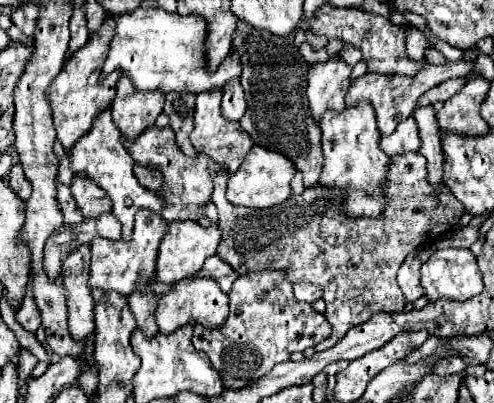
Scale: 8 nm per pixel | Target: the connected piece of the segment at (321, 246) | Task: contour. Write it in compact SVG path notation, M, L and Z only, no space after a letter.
M399 154L391 158L389 174L387 174L387 206L379 218L347 218L341 208L339 192L325 186L307 188L301 196L291 196L285 204L275 206L271 210L249 210L241 206L233 206L227 200L225 192L228 177L223 174L215 176L214 189L211 200L219 210L219 228L221 228L221 242L217 248L217 256L227 260L235 268L237 274L257 272L265 268L283 268L291 282L307 280L315 286L323 288L323 300L327 304L325 318L333 326L333 334L319 342L314 350L322 352L331 348L337 340L345 336L345 332L353 326L367 322L377 312L401 312L405 306L405 296L397 284L397 270L403 264L405 256L415 250L419 244L435 242L433 238L441 238L449 230L459 224L465 208L451 196L447 188L443 192L435 192L427 182L427 170L423 154Z

